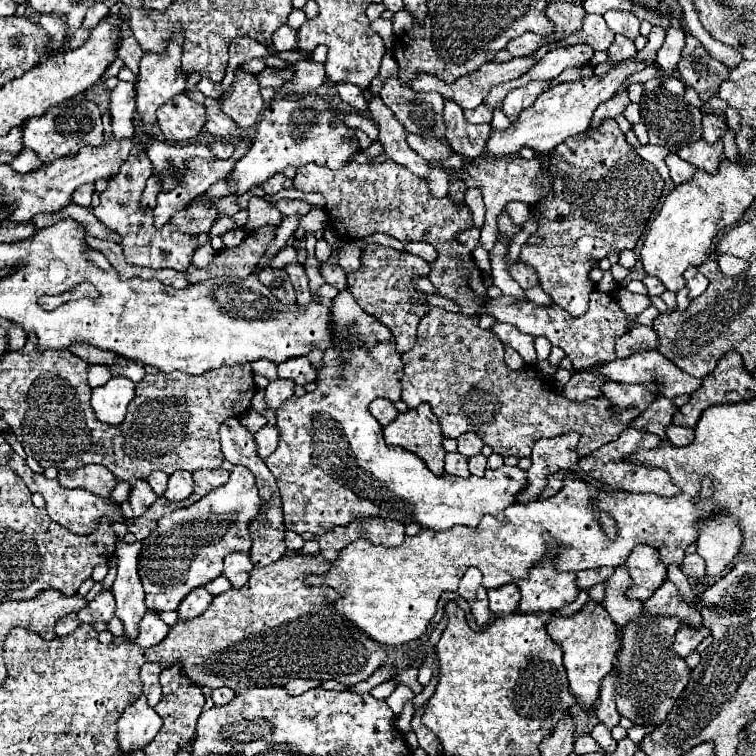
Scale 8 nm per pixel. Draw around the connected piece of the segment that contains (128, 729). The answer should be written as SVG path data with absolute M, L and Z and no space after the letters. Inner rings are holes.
M141 694L119 718L119 746L123 752L147 746L161 728L159 714L147 704L147 696Z

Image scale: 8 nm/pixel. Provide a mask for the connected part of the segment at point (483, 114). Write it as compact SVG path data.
M481 104L475 110L465 110L465 118L471 124L483 124L483 122L489 122L493 118L493 112L489 112L489 108L485 104Z

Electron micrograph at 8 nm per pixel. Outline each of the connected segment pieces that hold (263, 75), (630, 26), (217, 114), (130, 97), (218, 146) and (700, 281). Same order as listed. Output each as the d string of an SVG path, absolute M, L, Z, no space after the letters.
M285 66L285 68L265 68L263 72L259 72L259 86L265 88L265 86L271 86L271 88L281 88L283 84L291 82L293 80L293 72L295 72L295 66Z
M609 10L605 12L605 20L609 28L613 28L617 34L623 34L631 40L639 36L639 18L633 12L621 12L621 10Z
M193 88L187 92L195 102L203 102L205 104L205 110L207 110L207 124L205 128L215 134L219 140L227 140L231 134L235 134L237 130L237 124L225 116L221 110L219 110L219 100L213 100L213 98L207 98L205 94L199 92L199 88Z
M119 82L111 92L113 136L115 140L133 138L133 114L135 114L135 86L131 82Z
M213 142L209 148L219 158L229 158L233 154L233 150L235 150L235 146L231 142Z
M691 266L691 268L687 268L687 272L685 272L685 288L689 290L689 298L693 300L693 298L697 298L697 296L701 296L705 290L707 290L707 286L709 286L709 280L703 276L703 274L699 274L699 270L695 268L695 266Z

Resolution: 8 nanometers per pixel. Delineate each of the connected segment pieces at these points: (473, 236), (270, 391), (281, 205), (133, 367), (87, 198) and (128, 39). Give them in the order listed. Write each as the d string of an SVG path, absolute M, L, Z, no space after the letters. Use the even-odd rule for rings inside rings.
M469 228L467 232L459 232L455 236L455 240L461 242L463 246L467 246L469 252L473 252L477 248L477 244L479 244L479 230L477 228Z
M275 380L265 388L265 402L277 410L289 396L293 396L293 380Z
M279 200L275 202L275 206L279 208L281 214L285 216L291 216L291 214L297 214L297 216L305 216L313 206L307 204L307 202L301 202L301 200Z
M127 358L115 360L113 364L109 364L109 370L111 370L111 376L125 376L133 382L139 382L145 376L143 364L135 362L135 360L127 360Z
M79 186L79 188L73 192L73 204L79 204L79 206L89 208L89 206L91 206L91 196L93 196L93 192L95 192L93 186Z
M123 30L123 40L121 40L121 48L119 48L117 54L125 62L125 66L131 68L131 72L135 74L135 80L137 80L137 76L139 76L139 62L141 62L143 50L141 50L141 46L135 40L131 30Z

